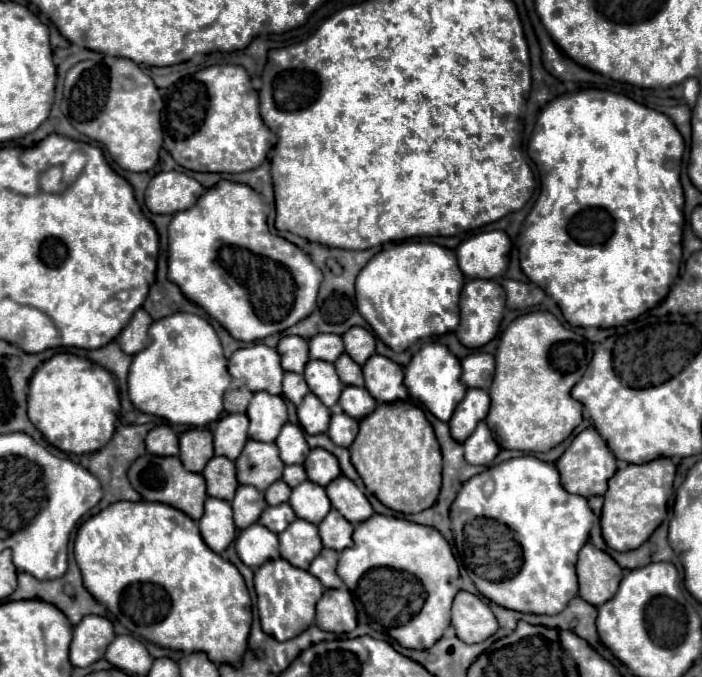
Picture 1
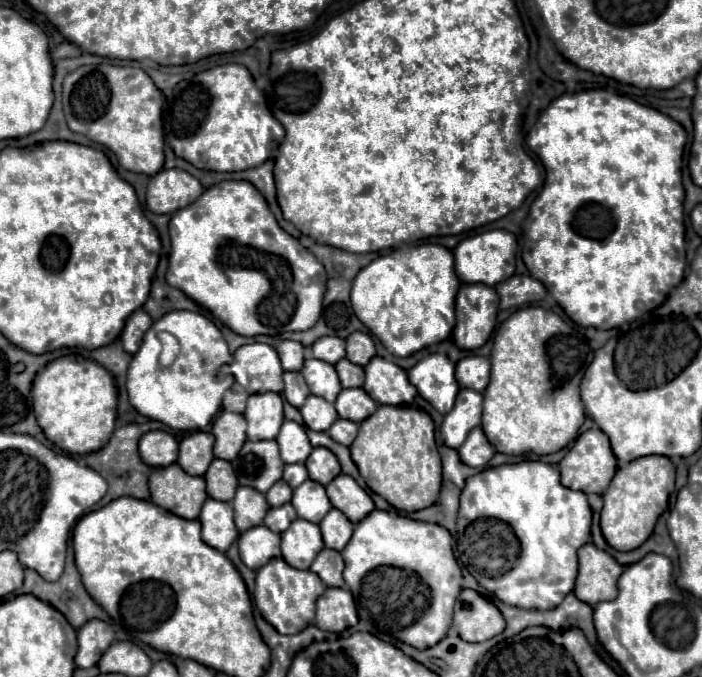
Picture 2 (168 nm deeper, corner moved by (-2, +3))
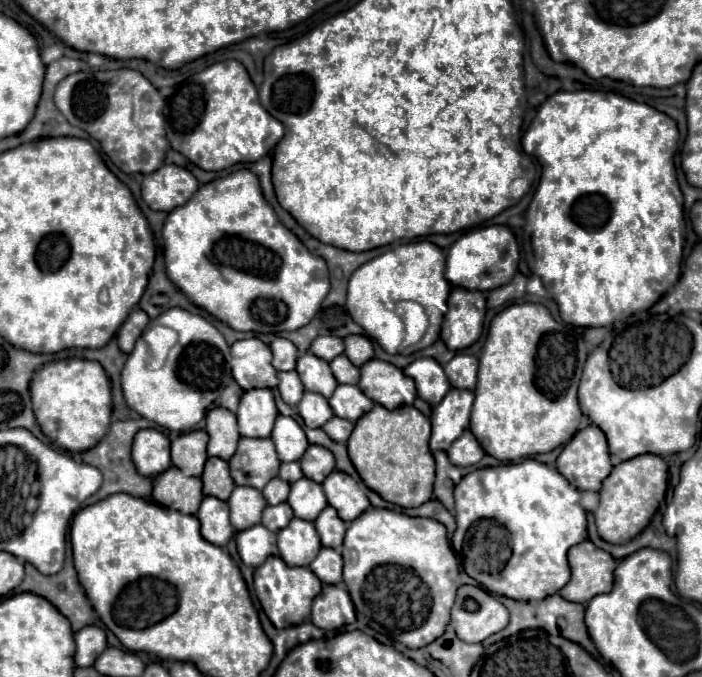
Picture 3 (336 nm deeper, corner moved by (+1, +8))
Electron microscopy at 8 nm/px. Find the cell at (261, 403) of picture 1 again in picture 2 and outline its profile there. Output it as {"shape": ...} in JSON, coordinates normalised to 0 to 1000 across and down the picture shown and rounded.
{"shape":[[[363,581],[352,592],[352,648],[392,648],[397,631],[403,628],[403,589],[397,581]]]}

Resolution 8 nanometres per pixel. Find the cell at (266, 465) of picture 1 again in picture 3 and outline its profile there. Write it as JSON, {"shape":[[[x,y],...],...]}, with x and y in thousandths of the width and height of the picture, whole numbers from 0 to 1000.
{"shape":[[[342,647],[339,665],[328,679],[328,700],[339,718],[373,724],[396,703],[399,679],[385,647]]]}

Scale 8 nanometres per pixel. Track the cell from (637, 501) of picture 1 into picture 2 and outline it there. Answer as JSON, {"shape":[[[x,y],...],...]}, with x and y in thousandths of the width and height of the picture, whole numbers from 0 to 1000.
{"shape":[[[925,672],[896,684],[896,693],[885,690],[876,699],[876,708],[870,710],[865,728],[859,728],[862,746],[856,755],[856,781],[865,802],[879,814],[902,814],[913,802],[919,802],[922,793],[930,787],[936,764],[952,750],[954,734],[964,734],[963,721],[953,731],[959,719],[962,690],[950,675]]]}

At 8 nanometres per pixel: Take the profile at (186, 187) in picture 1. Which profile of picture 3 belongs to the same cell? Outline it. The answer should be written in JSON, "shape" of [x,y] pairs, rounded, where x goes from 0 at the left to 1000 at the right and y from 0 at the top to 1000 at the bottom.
{"shape":[[[234,242],[222,254],[205,260],[202,292],[217,310],[242,313],[259,304],[282,281],[282,266],[262,248]]]}

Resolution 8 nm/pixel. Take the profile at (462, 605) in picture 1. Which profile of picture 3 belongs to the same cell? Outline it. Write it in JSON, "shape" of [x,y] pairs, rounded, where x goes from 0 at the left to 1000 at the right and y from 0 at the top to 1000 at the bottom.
{"shape":[[[655,866],[641,922],[658,948],[687,948],[721,928],[724,901],[689,869]]]}

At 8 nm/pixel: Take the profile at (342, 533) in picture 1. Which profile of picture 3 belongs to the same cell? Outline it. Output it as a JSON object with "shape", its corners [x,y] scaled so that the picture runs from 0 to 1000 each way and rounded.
{"shape":[[[464,747],[456,762],[447,771],[453,792],[459,798],[459,806],[484,812],[487,809],[487,798],[490,798],[490,786],[493,786],[493,774],[484,768],[484,762],[479,759],[479,753],[473,753],[473,747]]]}

